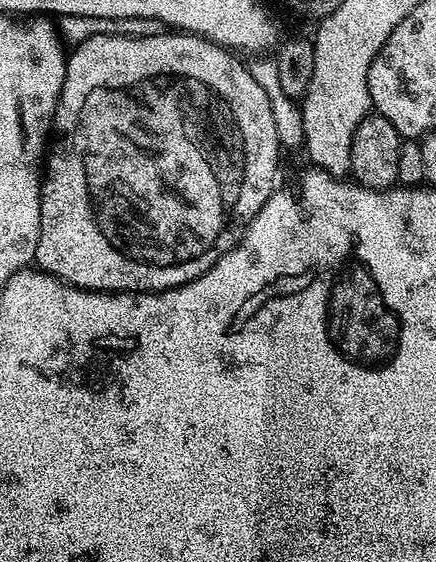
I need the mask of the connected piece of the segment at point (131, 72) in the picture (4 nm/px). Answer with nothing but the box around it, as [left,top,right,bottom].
[33,31,283,293]

